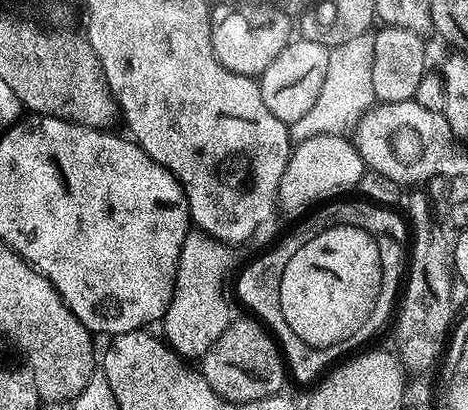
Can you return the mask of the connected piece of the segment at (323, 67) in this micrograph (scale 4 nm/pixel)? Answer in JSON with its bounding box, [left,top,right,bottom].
[258,38,329,126]

